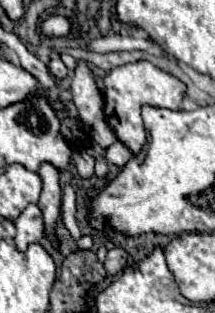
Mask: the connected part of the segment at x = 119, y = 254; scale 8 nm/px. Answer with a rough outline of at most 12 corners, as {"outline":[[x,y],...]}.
{"outline":[[112,248],[106,256],[108,274],[118,274],[128,260],[124,248]]}

